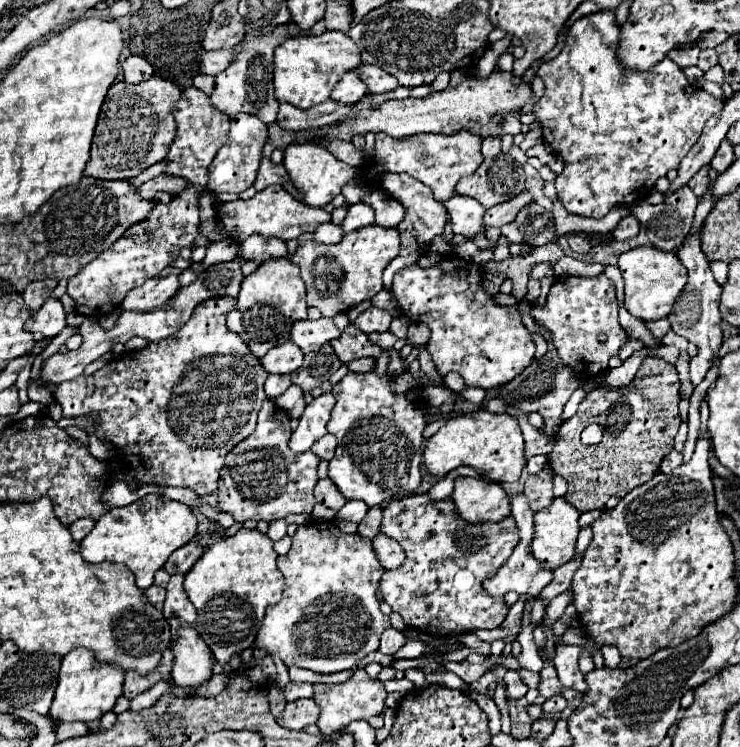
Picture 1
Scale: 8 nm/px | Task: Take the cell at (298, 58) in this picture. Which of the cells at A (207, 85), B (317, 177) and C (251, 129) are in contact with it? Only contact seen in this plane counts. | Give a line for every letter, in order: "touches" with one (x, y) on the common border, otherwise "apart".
A: apart
B: apart
C: apart

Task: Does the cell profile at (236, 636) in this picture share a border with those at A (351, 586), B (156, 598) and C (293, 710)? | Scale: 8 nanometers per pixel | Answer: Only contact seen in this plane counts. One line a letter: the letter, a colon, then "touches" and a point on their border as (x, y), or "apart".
A: touches (275, 603)
B: apart
C: apart

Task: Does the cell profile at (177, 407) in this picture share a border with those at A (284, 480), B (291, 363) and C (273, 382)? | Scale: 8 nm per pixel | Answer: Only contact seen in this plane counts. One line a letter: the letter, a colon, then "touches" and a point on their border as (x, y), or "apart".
A: touches (238, 443)
B: touches (263, 367)
C: touches (263, 387)

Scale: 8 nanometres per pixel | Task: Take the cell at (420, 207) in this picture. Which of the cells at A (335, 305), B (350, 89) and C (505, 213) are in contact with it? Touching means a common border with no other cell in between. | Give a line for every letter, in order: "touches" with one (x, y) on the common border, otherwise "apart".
A: touches (390, 262)
B: apart
C: apart

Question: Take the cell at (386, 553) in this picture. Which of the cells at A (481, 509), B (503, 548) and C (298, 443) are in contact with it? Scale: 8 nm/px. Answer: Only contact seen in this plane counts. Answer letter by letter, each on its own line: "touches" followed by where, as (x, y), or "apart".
A: apart
B: touches (400, 545)
C: apart

